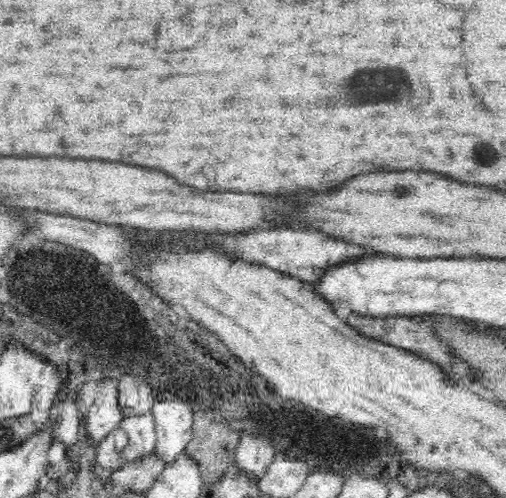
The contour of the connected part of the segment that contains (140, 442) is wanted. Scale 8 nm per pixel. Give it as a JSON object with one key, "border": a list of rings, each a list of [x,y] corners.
{"border":[[[153,412],[124,418],[116,428],[100,439],[95,463],[100,469],[118,471],[129,462],[156,449],[157,421]]]}

